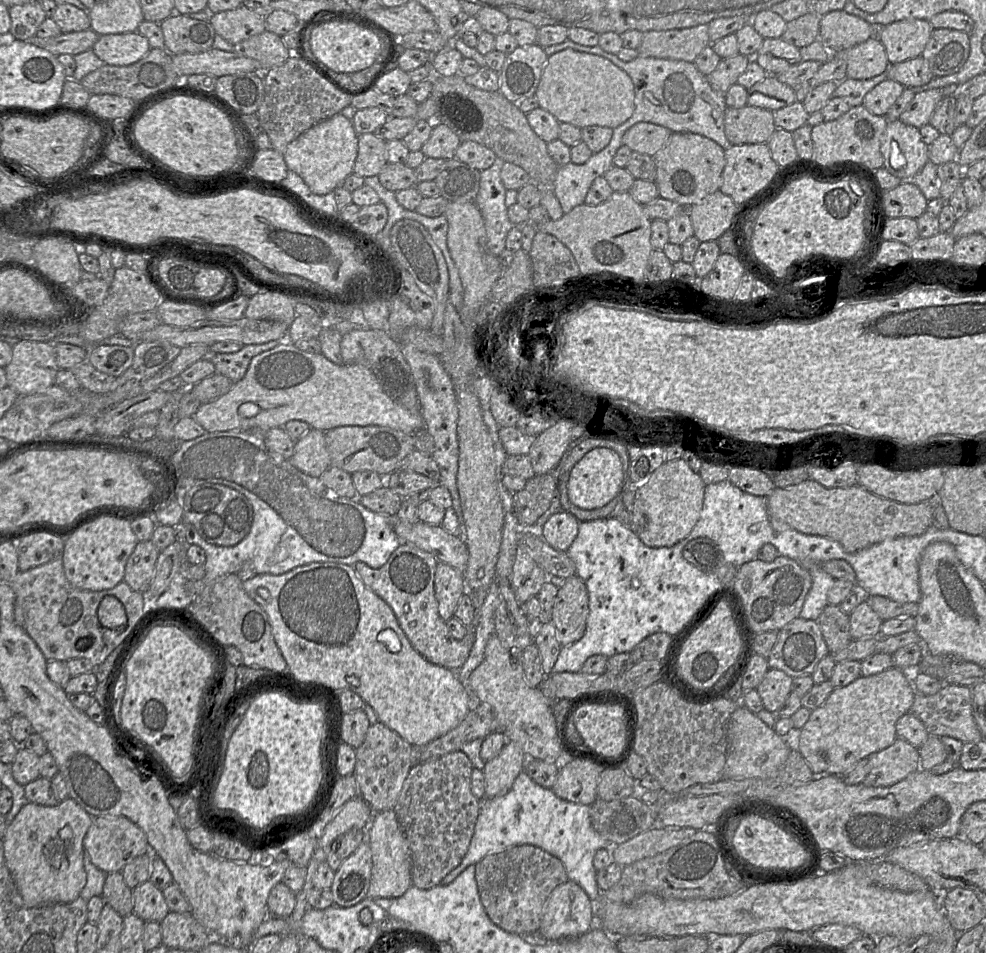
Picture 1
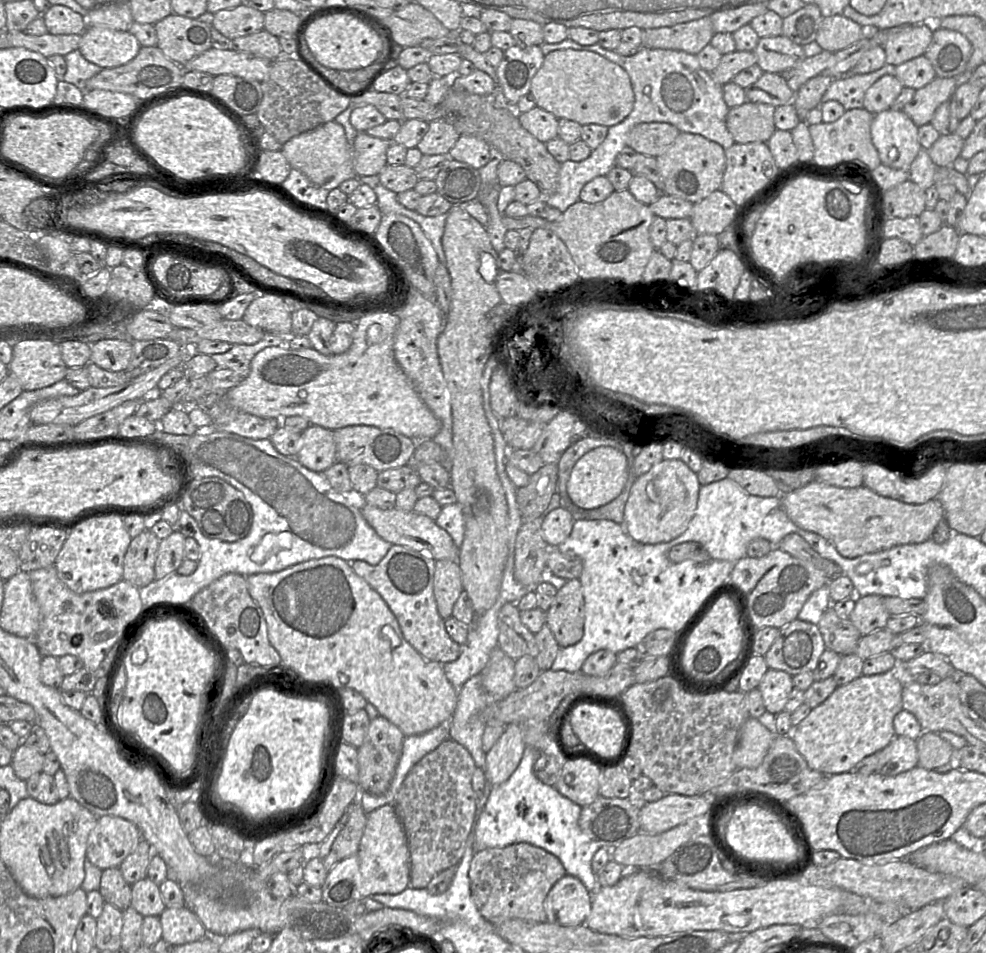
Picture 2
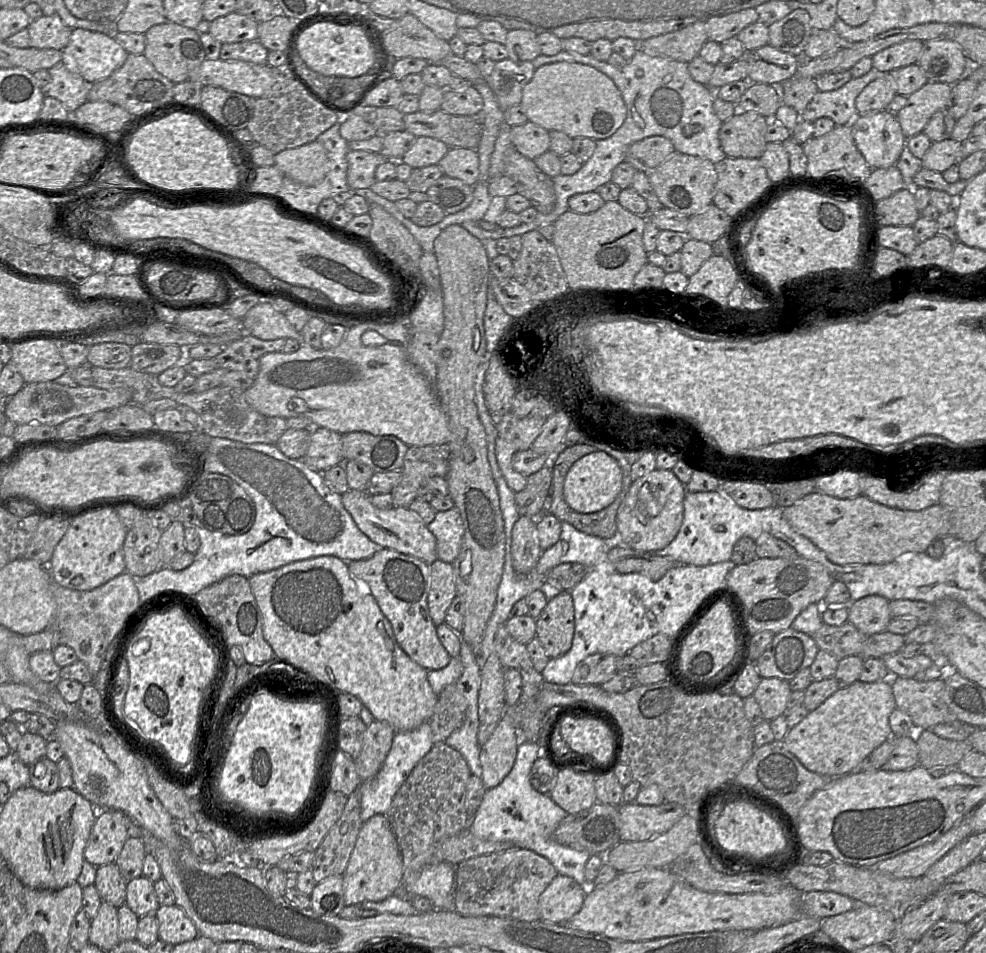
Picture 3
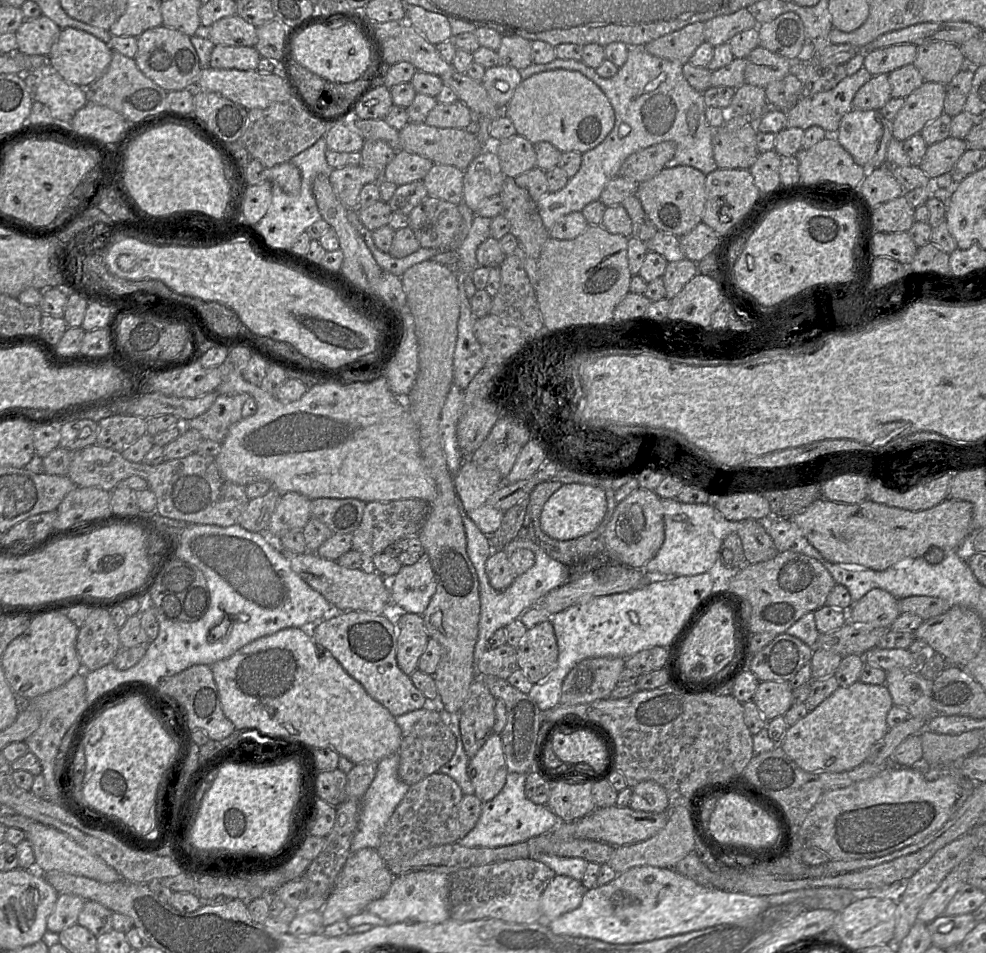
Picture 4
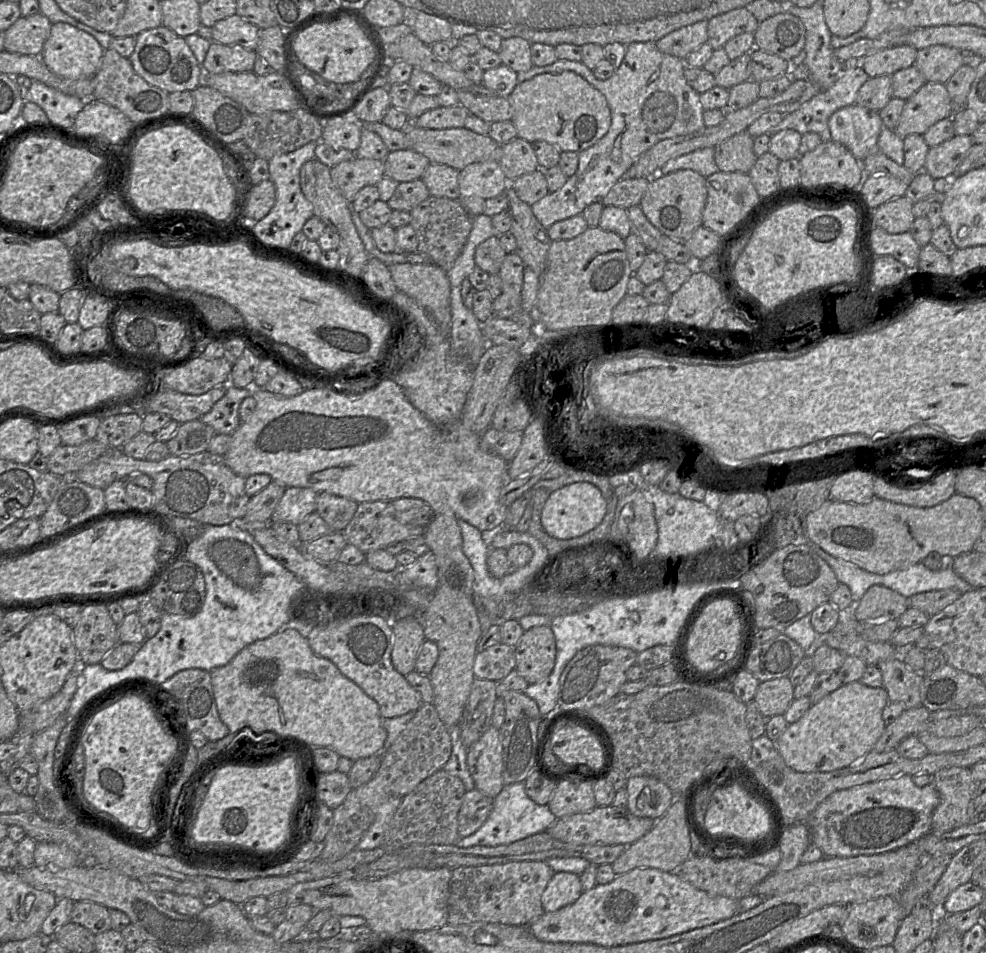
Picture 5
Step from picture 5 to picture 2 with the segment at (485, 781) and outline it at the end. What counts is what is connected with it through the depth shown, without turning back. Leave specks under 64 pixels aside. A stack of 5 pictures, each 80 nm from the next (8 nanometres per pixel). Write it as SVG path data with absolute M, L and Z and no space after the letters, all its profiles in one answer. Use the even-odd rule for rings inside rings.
M506 725L498 741L485 753L484 773L490 786L509 779L518 767L525 748L520 725Z

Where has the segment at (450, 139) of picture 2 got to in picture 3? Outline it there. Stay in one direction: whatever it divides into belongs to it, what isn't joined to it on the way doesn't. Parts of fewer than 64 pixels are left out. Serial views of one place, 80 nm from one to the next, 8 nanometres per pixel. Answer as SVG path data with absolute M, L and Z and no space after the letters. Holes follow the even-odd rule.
M417 137L410 149L404 154L401 162L413 169L437 165L447 154L449 147L442 141L430 137Z

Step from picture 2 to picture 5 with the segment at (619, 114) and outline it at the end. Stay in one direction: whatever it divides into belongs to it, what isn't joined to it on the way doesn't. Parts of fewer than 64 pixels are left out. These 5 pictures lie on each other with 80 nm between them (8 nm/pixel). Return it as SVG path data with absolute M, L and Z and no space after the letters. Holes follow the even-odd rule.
M572 71L543 73L519 82L509 96L518 137L532 143L546 141L560 152L581 152L602 138L610 127L605 96Z

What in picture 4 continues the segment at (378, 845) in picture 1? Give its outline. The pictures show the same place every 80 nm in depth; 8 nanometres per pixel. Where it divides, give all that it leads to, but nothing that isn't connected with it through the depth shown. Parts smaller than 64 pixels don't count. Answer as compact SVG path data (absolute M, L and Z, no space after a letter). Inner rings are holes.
M363 848L350 853L342 870L334 882L331 894L322 908L323 926L329 926L337 921L346 920L365 910L373 900L383 897L389 890L394 876L386 862L372 848Z

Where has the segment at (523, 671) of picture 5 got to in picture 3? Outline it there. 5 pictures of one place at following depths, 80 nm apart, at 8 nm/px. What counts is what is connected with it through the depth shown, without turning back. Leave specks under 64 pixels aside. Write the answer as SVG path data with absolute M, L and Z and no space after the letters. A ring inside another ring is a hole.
M561 591L548 601L536 619L536 637L546 655L557 658L568 652L575 630L575 613L570 591Z

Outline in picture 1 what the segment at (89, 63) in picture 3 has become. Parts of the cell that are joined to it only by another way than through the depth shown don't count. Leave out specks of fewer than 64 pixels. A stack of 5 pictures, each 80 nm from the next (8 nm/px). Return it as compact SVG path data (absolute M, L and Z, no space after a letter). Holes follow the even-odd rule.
M135 31L99 36L92 51L107 65L128 66L141 60L150 49L147 38Z

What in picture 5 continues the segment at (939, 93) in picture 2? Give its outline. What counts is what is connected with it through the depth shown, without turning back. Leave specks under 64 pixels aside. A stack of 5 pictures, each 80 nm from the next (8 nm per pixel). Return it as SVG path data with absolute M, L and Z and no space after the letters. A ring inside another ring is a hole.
M926 81L916 93L906 100L894 131L902 138L911 134L923 135L938 121L947 117L952 117L954 112L955 108L945 84Z

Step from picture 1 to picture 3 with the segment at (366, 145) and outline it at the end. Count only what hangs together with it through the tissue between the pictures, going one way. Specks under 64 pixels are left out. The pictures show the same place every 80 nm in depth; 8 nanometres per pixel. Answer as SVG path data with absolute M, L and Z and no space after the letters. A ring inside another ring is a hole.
M349 150L347 182L351 190L370 188L375 183L375 171L385 160L381 152Z

